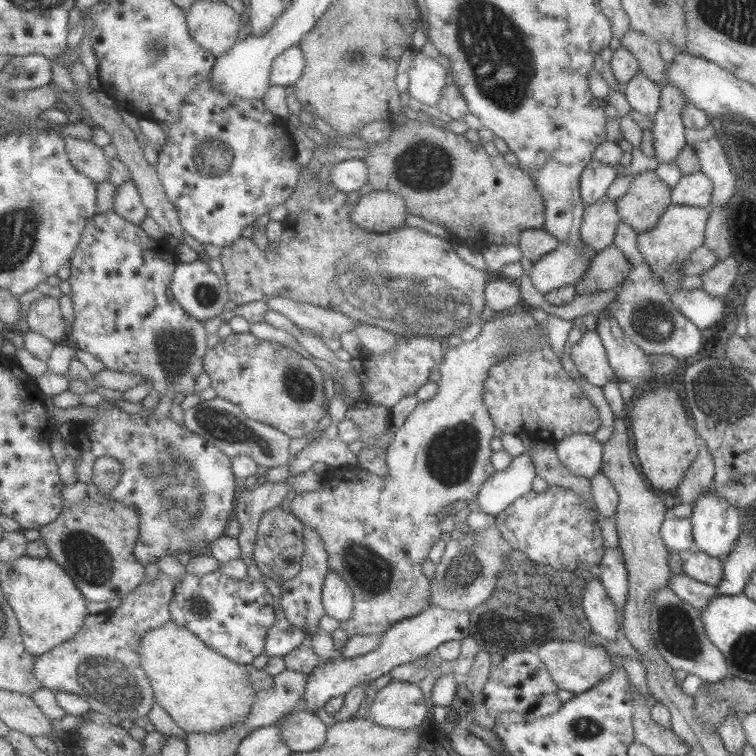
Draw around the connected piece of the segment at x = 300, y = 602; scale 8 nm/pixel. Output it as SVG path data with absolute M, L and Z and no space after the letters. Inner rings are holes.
M313 525L307 526L305 530L306 557L303 561L303 570L296 578L287 580L280 584L282 590L281 607L286 612L286 617L293 621L298 628L312 634L320 633L322 629L322 620L327 614L327 608L323 596L325 595L324 587L331 573L330 554L326 549L324 539L320 533L313 529Z

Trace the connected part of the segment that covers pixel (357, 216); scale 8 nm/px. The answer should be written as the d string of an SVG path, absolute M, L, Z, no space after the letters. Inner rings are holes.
M376 191L363 196L351 209L352 220L366 231L388 233L406 226L411 212L404 196Z

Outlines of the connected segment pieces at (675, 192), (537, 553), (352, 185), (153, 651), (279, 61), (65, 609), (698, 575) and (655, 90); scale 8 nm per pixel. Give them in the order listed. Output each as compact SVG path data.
M701 170L683 177L672 187L672 202L677 205L709 207L714 185Z
M550 485L545 492L531 491L518 498L495 517L494 525L510 548L520 550L537 564L546 564L558 571L596 571L606 550L597 525L599 519L602 516L597 507L584 502L574 490Z
M350 159L332 169L332 182L345 193L362 190L370 182L370 168L365 159Z
M174 621L166 626L155 628L145 636L141 653L143 667L153 680L157 703L176 719L185 732L217 732L239 722L245 722L253 713L259 690L251 681L250 666L236 662L218 652L189 628L176 624Z
M301 45L289 48L275 60L273 86L295 86L305 76L307 66L308 59Z
M26 554L14 563L1 563L5 593L13 604L23 628L26 646L39 657L72 640L85 627L90 601L77 580L52 558Z
M687 552L682 555L684 574L716 588L724 574L723 560L710 557L704 552Z
M642 71L625 85L624 96L631 104L631 108L648 115L652 120L660 104L660 94L664 86L649 80Z

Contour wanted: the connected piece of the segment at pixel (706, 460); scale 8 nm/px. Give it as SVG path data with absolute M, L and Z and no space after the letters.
M700 442L698 457L692 462L686 477L677 487L681 504L694 505L704 493L712 489L715 469L714 459L708 452L706 443Z

